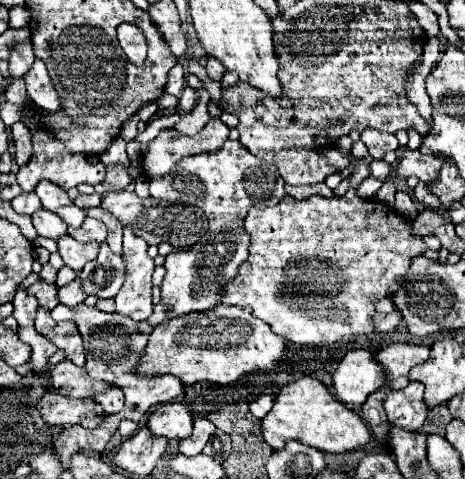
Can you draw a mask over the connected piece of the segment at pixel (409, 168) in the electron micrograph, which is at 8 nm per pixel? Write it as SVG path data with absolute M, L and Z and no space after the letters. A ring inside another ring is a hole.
M404 150L404 156L398 160L394 176L396 178L408 178L408 176L418 176L426 184L436 184L440 168L446 160L436 158L436 156L424 156L420 150Z

